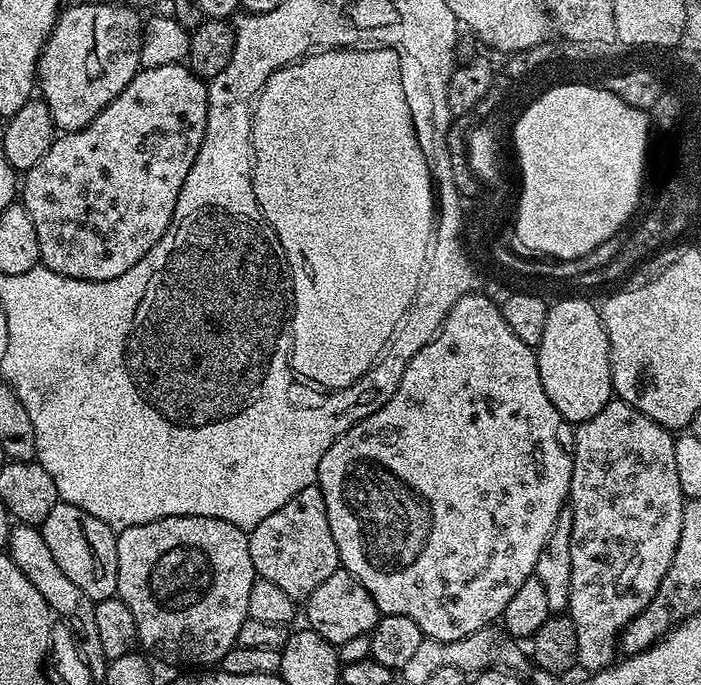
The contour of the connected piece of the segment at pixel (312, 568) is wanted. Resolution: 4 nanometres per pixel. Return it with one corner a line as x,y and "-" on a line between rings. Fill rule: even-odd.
316,486
294,494
282,510
274,510
270,518
262,518
262,522
248,532
248,545
257,577
274,582
274,586
279,586
297,602
307,601
308,596
341,567
338,546
334,546
334,534
330,534
324,495

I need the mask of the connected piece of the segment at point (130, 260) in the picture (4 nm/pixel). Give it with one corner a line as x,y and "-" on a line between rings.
181,62
141,68
90,126
57,135
42,162
22,176
22,203
34,218
40,264
75,280
109,280
126,274
166,234
182,182
198,158
207,113
207,83

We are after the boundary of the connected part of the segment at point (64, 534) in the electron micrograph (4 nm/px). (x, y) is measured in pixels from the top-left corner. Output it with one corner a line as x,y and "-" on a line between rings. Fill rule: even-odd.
57,502
54,510
46,514
46,518
38,525
42,538
46,538
46,546
50,554
54,554
54,562
66,573
66,578
82,590
91,600
105,600
116,595
118,586
118,550
116,549
117,533
106,522
98,522
94,514
86,514
86,510
78,510
78,506
70,506

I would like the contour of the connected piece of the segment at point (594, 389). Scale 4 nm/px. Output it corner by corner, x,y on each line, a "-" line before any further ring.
580,296
553,303
546,314
546,330
542,334
542,342
535,350
538,374
542,374
542,390
546,390
546,398
554,402
554,410
558,410
558,414
562,414
562,418
566,418
569,424
575,426
594,418
594,414
598,414
598,410
602,410
602,406
613,399
610,346
604,319
600,317
597,305
592,305

